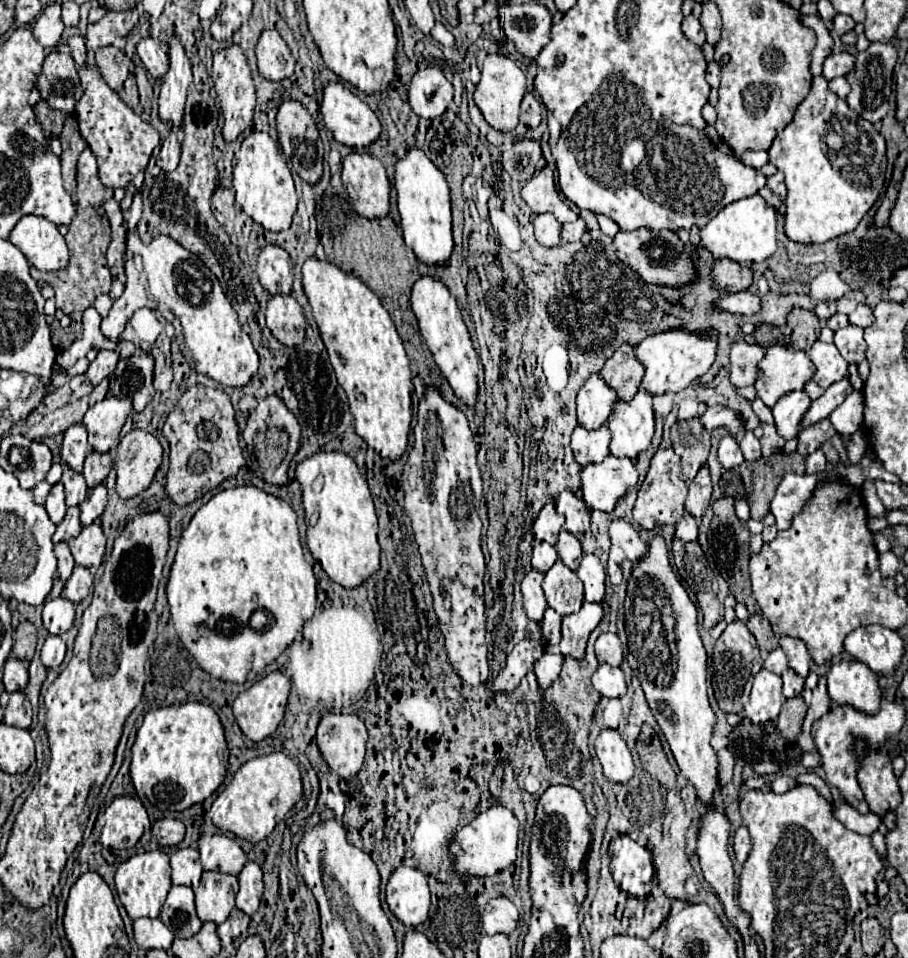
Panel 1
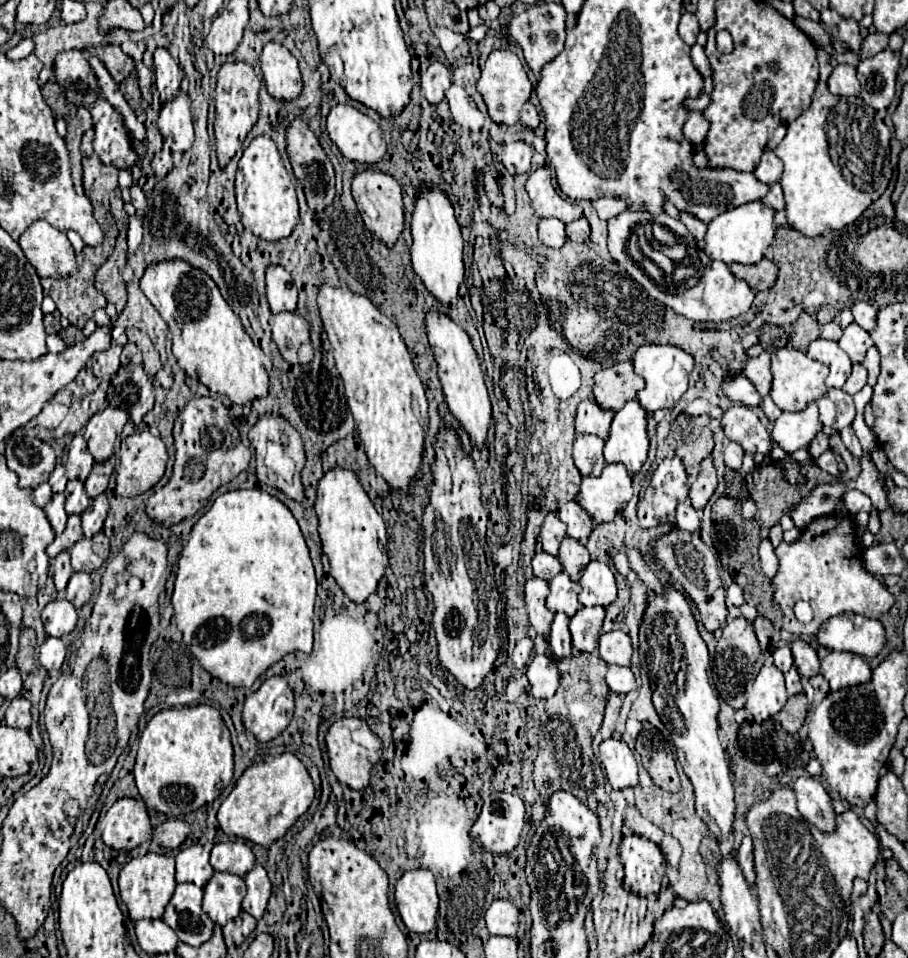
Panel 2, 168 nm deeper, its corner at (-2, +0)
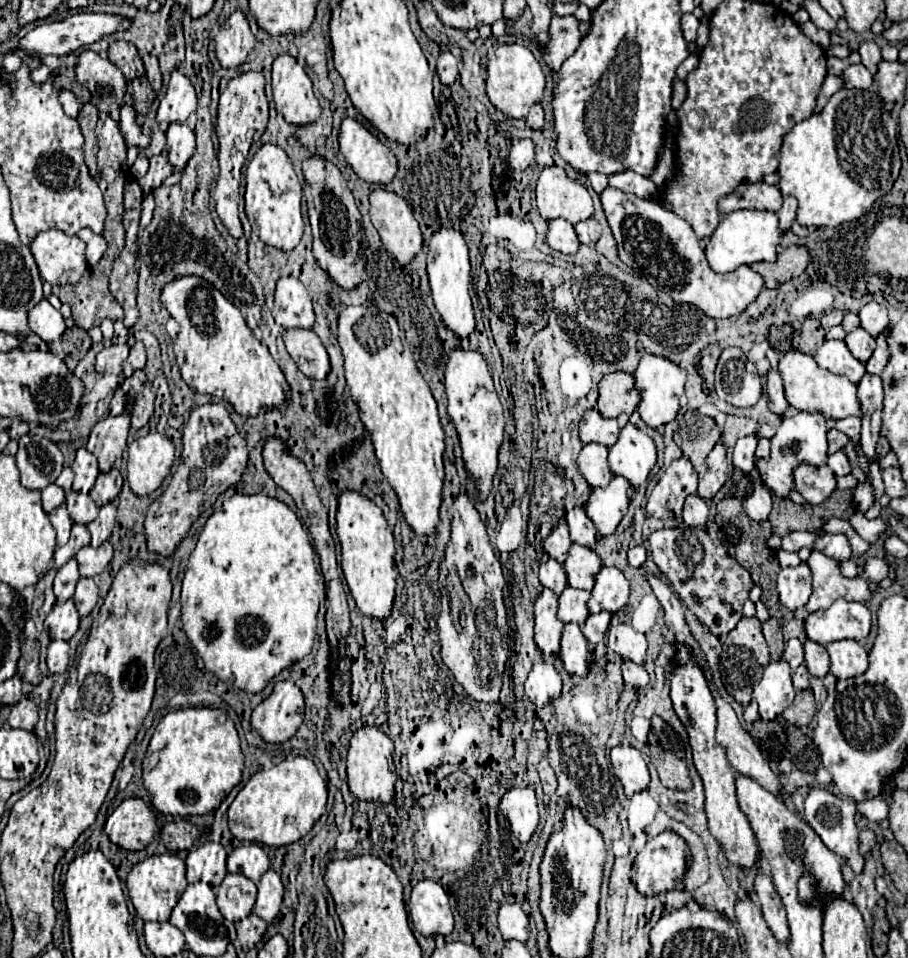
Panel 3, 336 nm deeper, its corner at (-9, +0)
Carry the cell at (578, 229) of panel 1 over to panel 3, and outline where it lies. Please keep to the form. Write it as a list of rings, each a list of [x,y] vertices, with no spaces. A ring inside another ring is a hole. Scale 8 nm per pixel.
[[[589,218],[585,222],[579,222],[575,226],[575,232],[577,232],[581,244],[591,244],[591,242],[599,240],[599,236],[601,236],[601,224],[595,218]]]

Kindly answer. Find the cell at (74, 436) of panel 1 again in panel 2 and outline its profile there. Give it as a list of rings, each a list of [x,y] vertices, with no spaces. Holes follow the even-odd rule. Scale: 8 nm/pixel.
[[[80,432],[74,434],[70,446],[68,446],[68,462],[66,462],[66,470],[68,470],[68,478],[74,480],[86,480],[88,474],[90,474],[90,468],[94,464],[94,458],[92,454],[88,452],[88,446],[86,446],[86,440]]]

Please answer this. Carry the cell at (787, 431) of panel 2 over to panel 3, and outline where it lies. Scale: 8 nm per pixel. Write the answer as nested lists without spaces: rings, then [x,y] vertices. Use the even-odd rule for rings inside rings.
[[[797,412],[793,418],[783,418],[783,424],[779,426],[777,434],[771,440],[771,454],[769,458],[759,458],[757,468],[761,472],[761,478],[765,486],[779,498],[789,498],[789,492],[795,490],[793,482],[793,470],[799,464],[811,464],[811,466],[825,466],[827,464],[827,428],[825,428],[825,416],[815,412]]]

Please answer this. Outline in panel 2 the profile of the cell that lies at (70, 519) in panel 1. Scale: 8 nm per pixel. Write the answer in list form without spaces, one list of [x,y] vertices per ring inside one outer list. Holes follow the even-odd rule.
[[[68,516],[66,530],[64,530],[60,536],[56,536],[56,540],[46,548],[48,556],[54,558],[58,552],[72,548],[82,536],[84,536],[84,534],[82,534],[82,526],[80,526],[80,516]]]

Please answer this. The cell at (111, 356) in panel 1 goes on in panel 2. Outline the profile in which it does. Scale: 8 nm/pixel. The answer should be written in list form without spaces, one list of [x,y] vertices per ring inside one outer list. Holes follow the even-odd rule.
[[[113,343],[108,350],[104,351],[104,354],[94,355],[94,360],[91,362],[93,373],[98,378],[114,375],[120,368],[121,352],[122,347]]]

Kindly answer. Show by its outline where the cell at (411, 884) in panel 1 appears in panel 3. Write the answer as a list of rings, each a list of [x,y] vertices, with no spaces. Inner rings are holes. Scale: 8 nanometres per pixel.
[[[421,880],[413,886],[409,914],[415,928],[425,936],[449,936],[453,932],[453,912],[441,884]]]

